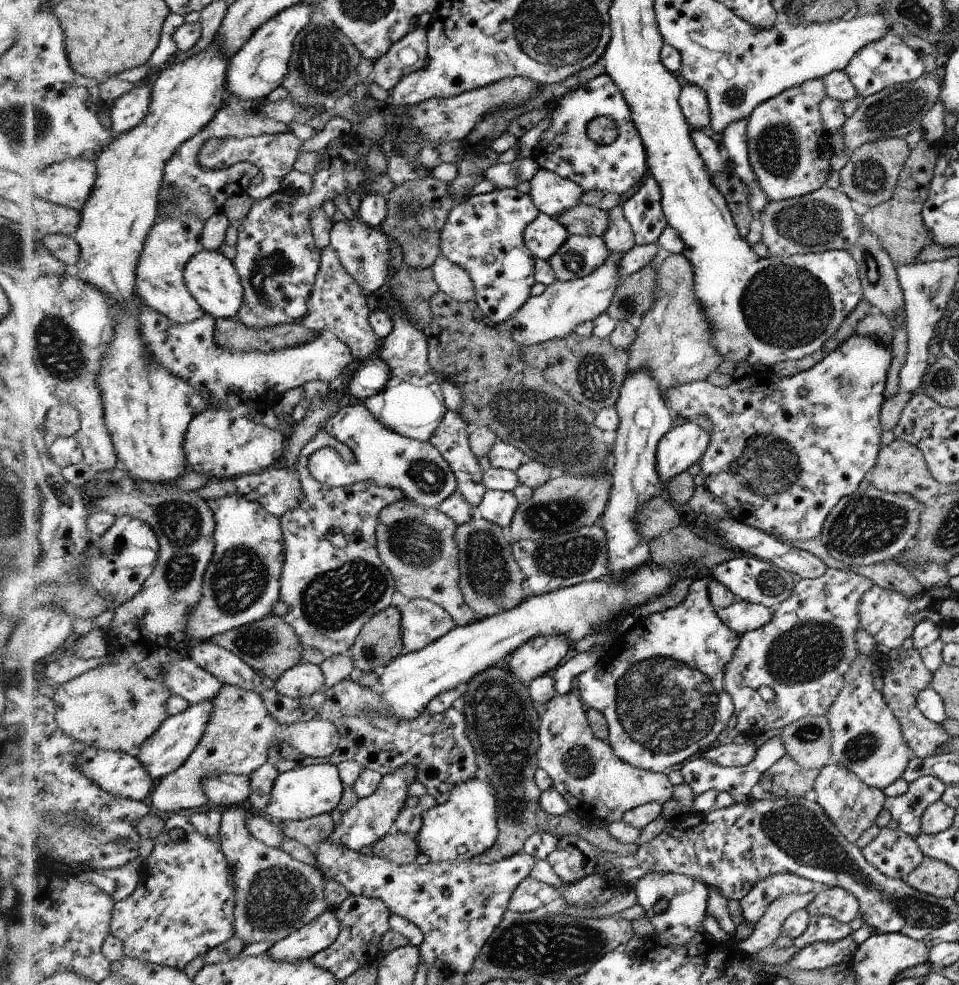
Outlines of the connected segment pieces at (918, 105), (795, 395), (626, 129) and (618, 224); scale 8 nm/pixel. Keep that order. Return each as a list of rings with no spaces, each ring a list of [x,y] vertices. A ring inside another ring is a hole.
[[[936,71],[922,73],[918,80],[886,87],[880,92],[862,99],[852,117],[847,117],[842,128],[845,138],[845,150],[840,154],[833,154],[832,168],[838,172],[848,162],[850,154],[861,144],[888,137],[905,137],[912,130],[921,128],[921,122],[928,111],[939,100],[941,82]]]
[[[852,335],[844,341],[837,349],[827,353],[827,356],[819,363],[806,371],[796,373],[789,377],[772,377],[770,374],[749,373],[741,379],[736,379],[726,388],[716,387],[704,380],[678,383],[675,387],[665,390],[668,406],[674,417],[682,416],[688,421],[694,421],[699,416],[707,416],[713,422],[711,430],[711,442],[703,458],[700,460],[702,478],[704,486],[714,496],[718,496],[723,503],[730,508],[734,520],[751,526],[761,531],[766,530],[769,534],[774,532],[780,538],[788,540],[807,540],[817,538],[823,530],[823,524],[827,516],[844,496],[850,496],[858,489],[858,484],[864,480],[864,476],[870,472],[877,463],[880,452],[880,434],[882,434],[880,424],[880,406],[884,402],[884,384],[886,384],[886,374],[892,364],[892,350],[890,345],[881,343],[880,339],[870,335]],[[805,388],[808,390],[806,396],[800,396],[799,392]]]
[[[605,72],[586,84],[564,93],[551,106],[551,123],[543,138],[533,150],[537,164],[561,177],[573,180],[584,191],[606,190],[622,195],[642,182],[646,174],[647,149],[635,127],[630,105],[612,77]],[[607,116],[617,124],[617,139],[609,145],[596,144],[587,135],[587,124],[596,117]]]
[[[616,205],[608,212],[610,212],[610,226],[603,232],[602,237],[610,252],[626,254],[636,245],[635,231],[624,216],[622,206]]]

